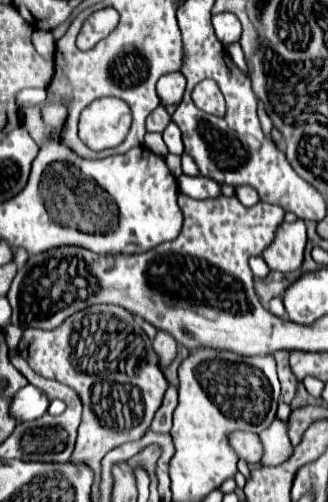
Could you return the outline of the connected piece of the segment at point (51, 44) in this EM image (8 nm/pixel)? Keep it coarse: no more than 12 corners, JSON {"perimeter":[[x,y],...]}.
{"perimeter":[[34,29],[32,41],[44,59],[54,57],[56,41],[50,31]]}

